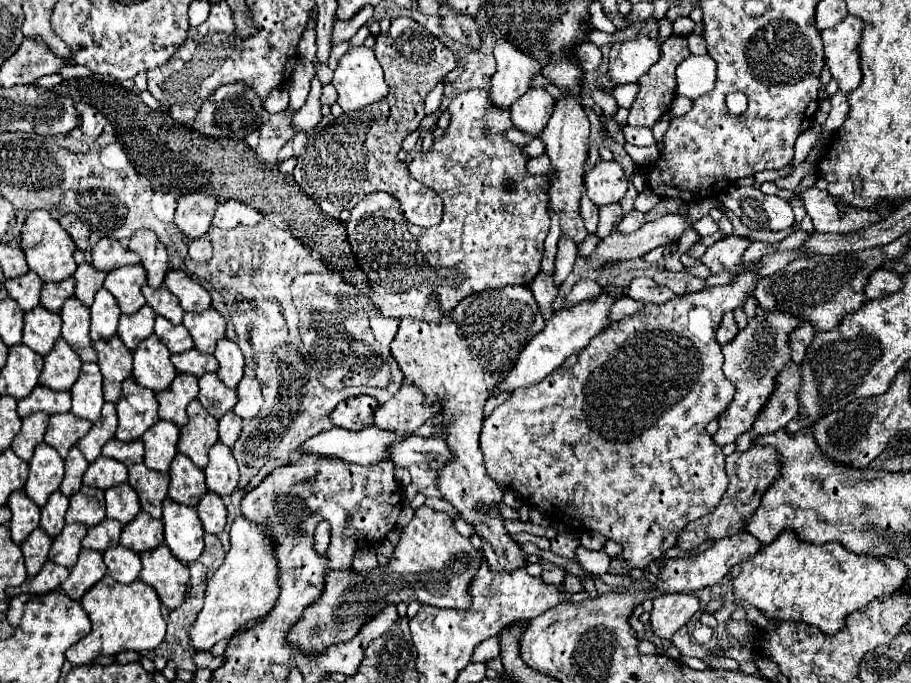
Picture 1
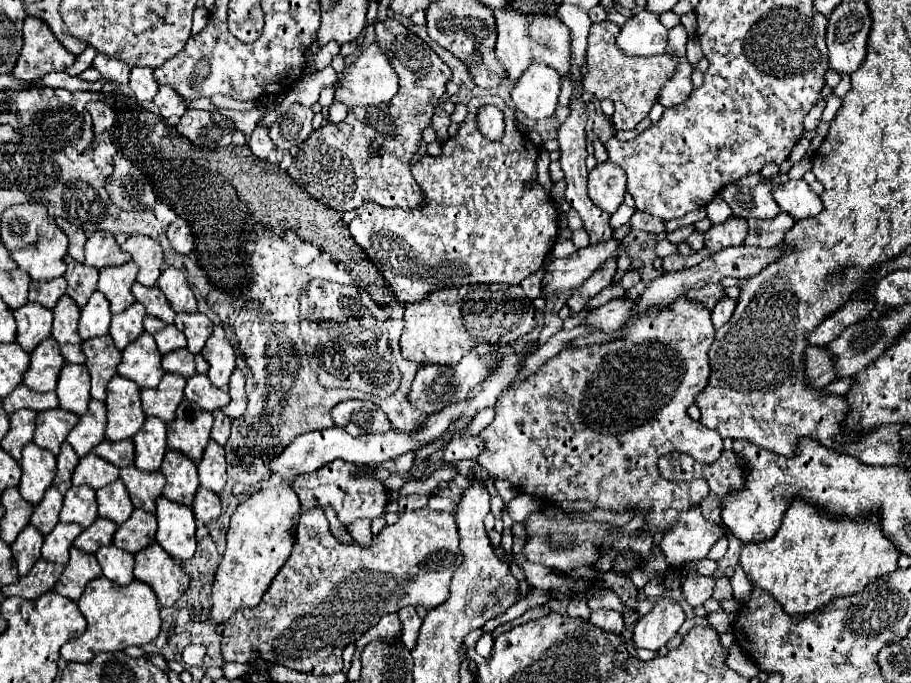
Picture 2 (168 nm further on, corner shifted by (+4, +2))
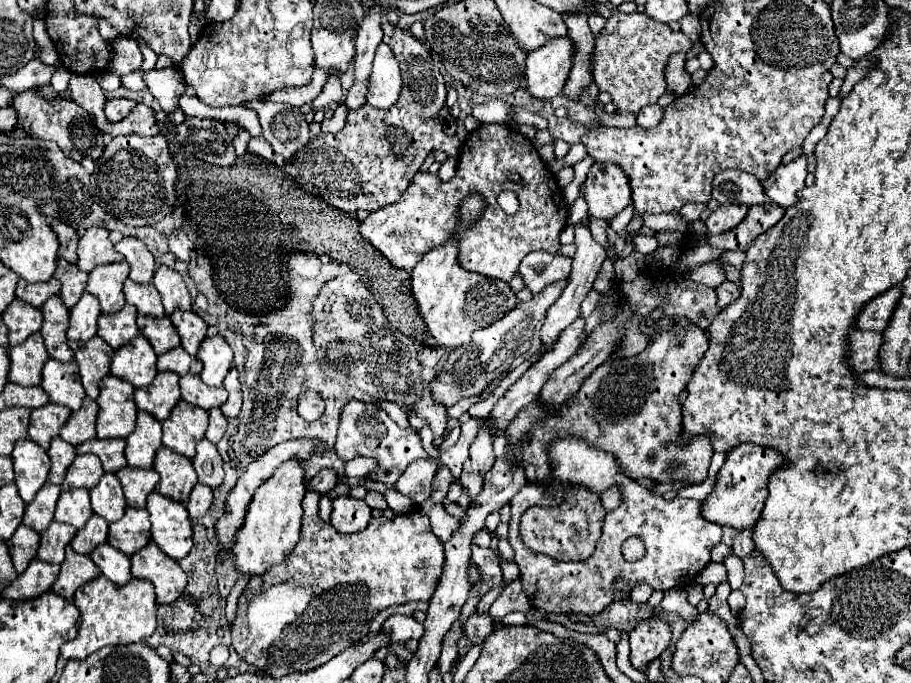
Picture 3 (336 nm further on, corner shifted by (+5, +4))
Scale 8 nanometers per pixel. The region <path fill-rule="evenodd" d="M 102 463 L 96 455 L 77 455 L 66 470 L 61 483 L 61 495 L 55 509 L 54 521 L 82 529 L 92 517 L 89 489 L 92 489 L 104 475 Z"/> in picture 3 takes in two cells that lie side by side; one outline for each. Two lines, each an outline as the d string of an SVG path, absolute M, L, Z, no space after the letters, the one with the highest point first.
M93 453L77 455L66 470L60 485L61 492L75 488L92 489L99 483L104 472L100 459Z
M83 488L68 489L68 491L61 492L58 498L54 521L66 523L78 530L84 527L93 514L89 490Z

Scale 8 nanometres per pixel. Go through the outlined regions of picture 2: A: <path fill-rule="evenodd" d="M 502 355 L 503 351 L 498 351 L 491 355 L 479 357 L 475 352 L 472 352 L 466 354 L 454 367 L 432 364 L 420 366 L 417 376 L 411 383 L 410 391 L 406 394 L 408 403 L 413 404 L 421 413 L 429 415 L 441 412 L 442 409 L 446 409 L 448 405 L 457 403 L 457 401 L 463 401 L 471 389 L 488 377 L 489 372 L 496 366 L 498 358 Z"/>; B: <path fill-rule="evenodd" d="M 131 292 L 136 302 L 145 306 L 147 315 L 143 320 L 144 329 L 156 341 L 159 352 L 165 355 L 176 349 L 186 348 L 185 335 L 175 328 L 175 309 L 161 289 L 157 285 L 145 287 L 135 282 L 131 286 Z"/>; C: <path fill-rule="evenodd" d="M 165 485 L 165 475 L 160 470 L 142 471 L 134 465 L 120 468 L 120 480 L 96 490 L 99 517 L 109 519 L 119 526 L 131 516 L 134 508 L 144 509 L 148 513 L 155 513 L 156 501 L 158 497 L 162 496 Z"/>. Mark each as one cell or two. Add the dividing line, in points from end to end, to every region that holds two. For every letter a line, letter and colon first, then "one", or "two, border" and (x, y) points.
A: one
B: two, border (147, 314), (160, 318), (173, 324)
C: two, border (119, 480), (124, 485), (134, 507)

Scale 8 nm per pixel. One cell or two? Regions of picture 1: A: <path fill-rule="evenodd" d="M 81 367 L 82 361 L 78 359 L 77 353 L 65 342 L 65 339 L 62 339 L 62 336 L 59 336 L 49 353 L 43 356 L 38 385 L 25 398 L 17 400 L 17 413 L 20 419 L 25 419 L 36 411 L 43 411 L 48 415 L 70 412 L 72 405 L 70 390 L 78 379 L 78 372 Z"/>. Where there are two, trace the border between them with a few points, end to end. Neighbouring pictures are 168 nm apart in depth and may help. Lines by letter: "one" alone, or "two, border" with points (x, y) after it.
A: two, border (38, 384), (48, 386), (54, 390), (69, 391)

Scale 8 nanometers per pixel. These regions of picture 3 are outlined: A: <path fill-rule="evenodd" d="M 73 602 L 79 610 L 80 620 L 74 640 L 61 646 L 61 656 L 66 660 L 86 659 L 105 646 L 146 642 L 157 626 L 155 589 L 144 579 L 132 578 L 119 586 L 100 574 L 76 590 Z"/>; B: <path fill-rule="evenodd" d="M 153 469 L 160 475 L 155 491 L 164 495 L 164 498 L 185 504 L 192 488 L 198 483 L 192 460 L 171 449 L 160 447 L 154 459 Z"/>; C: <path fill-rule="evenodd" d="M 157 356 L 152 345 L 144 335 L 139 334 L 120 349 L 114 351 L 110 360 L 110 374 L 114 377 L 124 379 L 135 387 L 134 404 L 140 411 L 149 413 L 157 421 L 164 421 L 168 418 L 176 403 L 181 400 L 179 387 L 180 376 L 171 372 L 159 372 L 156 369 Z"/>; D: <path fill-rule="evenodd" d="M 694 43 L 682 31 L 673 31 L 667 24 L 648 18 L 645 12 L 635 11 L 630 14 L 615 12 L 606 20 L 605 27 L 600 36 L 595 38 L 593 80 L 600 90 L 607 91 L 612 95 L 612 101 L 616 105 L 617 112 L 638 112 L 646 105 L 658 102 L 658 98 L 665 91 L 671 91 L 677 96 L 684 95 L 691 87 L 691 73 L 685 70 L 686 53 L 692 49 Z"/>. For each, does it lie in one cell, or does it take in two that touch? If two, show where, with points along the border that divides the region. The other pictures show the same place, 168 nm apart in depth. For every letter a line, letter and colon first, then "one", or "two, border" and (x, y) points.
A: one
B: one
C: two, border (159, 372), (148, 384), (135, 388)
D: two, border (685, 54), (683, 52), (675, 52), (667, 61), (664, 67), (667, 89)

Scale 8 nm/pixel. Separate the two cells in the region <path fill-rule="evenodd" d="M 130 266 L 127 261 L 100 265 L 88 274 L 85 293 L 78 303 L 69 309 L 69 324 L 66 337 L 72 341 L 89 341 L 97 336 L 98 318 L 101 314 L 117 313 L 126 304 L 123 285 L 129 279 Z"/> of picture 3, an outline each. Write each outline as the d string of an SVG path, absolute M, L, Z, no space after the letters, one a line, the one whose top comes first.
M127 261L100 265L87 273L85 292L98 298L102 314L117 313L126 304L123 285L129 279L129 273Z
M85 292L78 303L69 309L69 324L66 337L72 341L89 341L97 336L100 302L91 293Z

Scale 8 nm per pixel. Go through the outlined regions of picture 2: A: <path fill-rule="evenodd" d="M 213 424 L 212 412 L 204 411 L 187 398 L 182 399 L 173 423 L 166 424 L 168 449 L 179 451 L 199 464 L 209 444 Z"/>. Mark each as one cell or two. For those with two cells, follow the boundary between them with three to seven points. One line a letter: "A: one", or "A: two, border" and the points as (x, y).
A: one

